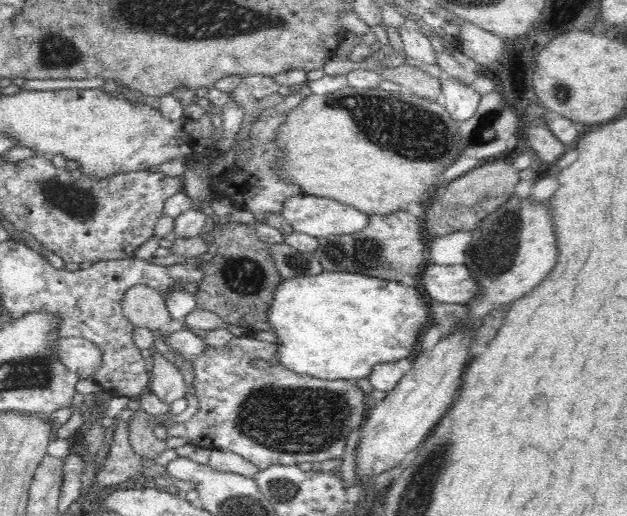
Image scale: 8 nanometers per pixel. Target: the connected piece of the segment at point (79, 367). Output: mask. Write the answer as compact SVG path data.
M60 337L53 350L59 361L78 373L80 379L90 379L102 364L101 348L84 338Z

